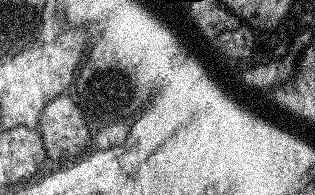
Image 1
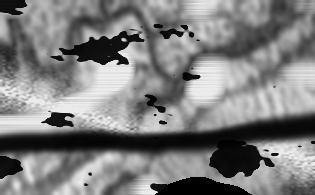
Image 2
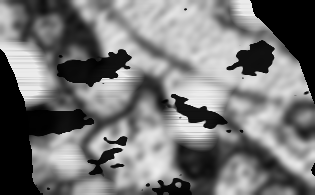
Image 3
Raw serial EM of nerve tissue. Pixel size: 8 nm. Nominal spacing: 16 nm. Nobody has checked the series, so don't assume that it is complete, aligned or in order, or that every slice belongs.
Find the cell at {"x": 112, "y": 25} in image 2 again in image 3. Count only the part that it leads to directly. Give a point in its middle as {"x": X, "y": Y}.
{"x": 146, "y": 148}

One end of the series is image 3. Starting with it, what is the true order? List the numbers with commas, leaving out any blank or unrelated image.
3, 2, 1

